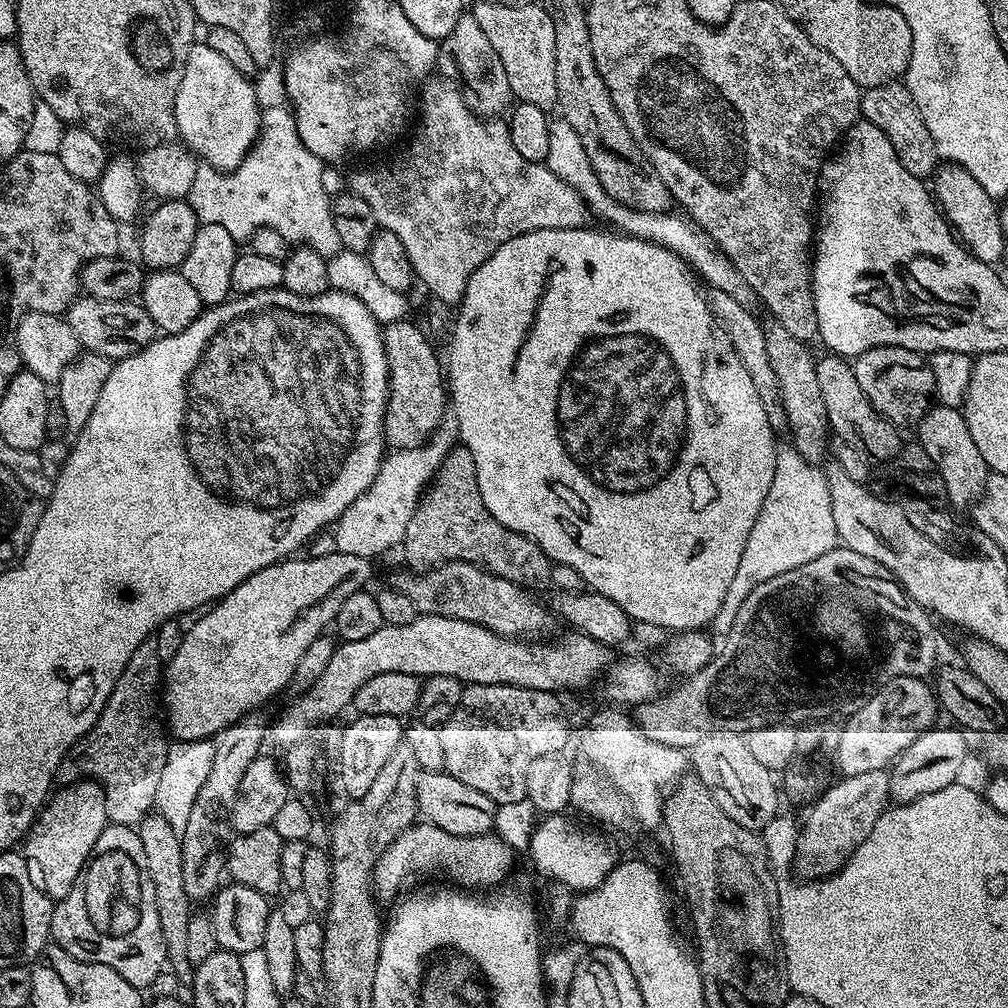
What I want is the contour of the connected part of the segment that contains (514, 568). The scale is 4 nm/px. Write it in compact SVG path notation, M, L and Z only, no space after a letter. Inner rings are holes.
M456 446L445 456L410 518L402 543L407 567L427 570L449 560L477 564L485 572L506 578L529 590L551 585L552 566L548 555L534 541L502 526L486 510L478 490L478 474L470 450Z

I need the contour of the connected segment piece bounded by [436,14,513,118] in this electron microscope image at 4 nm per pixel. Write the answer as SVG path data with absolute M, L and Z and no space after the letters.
M471 14L460 16L450 34L439 41L436 68L443 79L459 85L467 97L469 108L481 118L495 117L504 107L507 109L508 100L513 99L506 70L502 70L502 60L498 58L494 46L490 46L490 38L486 38L482 26L478 26Z

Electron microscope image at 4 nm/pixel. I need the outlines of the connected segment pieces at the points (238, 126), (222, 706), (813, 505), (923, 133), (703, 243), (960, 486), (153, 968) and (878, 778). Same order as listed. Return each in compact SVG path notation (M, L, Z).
M206 42L193 44L190 54L186 58L186 70L182 74L182 82L178 86L174 118L179 139L203 163L214 166L222 172L230 172L248 157L248 152L260 135L260 118L262 104L256 101L256 88L253 81L244 76L218 50L210 50Z
M337 550L324 552L321 556L308 556L305 560L296 559L300 558L277 560L250 574L250 578L215 601L184 634L178 654L167 661L162 672L162 712L166 717L167 731L176 740L207 741L223 728L239 724L283 688L287 689L310 642L325 635L327 628L324 627L335 621L338 610L342 610L342 602L367 585L364 583L371 578L374 565L371 559Z
M781 447L776 453L770 494L766 494L766 502L762 502L762 510L758 514L758 522L754 522L754 530L750 530L750 538L746 538L746 550L742 550L738 574L734 574L730 590L726 590L726 598L722 598L722 606L710 625L711 631L723 634L734 626L738 610L742 610L742 602L746 602L746 594L750 594L754 586L762 586L762 582L769 578L778 578L778 574L786 574L798 566L806 566L806 562L814 562L814 558L829 555L837 544L834 506L830 502L830 486L823 471L807 464L795 448Z
M903 83L883 84L863 89L860 111L863 119L878 126L878 130L882 130L886 138L890 138L890 146L894 146L898 162L902 162L902 166L906 166L910 174L928 178L937 171L938 157L934 138L930 138L930 130L926 130L926 122L922 122L922 114L918 114L918 106L914 106L914 98Z
M556 118L551 121L549 132L550 150L546 166L562 182L570 185L595 215L597 212L598 215L609 220L612 223L609 225L618 229L623 235L636 236L639 240L649 240L652 244L661 244L676 256L681 256L685 264L690 266L691 271L699 274L702 280L704 278L711 289L720 289L722 292L734 296L744 307L751 307L755 303L755 293L742 278L740 271L729 262L727 256L712 247L709 241L683 215L675 216L675 211L672 210L667 212L634 210L630 206L610 198L610 194L606 194L606 190L602 188L602 182L598 182L598 178L590 166L590 158L586 158L586 150L582 150L582 142L578 142L578 134L574 134L572 127L563 118Z
M937 403L920 419L918 431L918 443L924 447L926 454L930 454L930 462L934 462L942 474L947 503L952 503L956 508L971 509L983 494L990 473L986 462L982 462L978 445L970 435L970 426L966 426L963 411Z
M109 823L108 827L102 830L102 834L98 834L98 842L94 842L94 848L102 848L102 850L110 848L116 852L110 852L102 858L96 858L92 852L89 854L88 861L78 874L74 886L70 886L70 894L66 894L66 898L55 901L50 936L55 947L66 950L66 954L91 964L110 966L110 970L118 970L118 974L122 974L122 978L126 978L130 986L148 990L148 987L159 978L160 971L163 968L165 971L166 968L166 961L161 958L160 952L156 952L158 954L156 958L152 956L146 960L130 958L128 954L124 954L126 952L124 944L112 944L112 948L116 948L120 954L106 956L108 942L102 944L102 936L118 940L138 930L140 916L142 916L142 878L132 858L124 856L124 852L126 848L128 850L144 848L142 842L138 842L139 837L140 833L135 827L113 823Z
M870 770L866 774L854 774L829 783L827 790L816 799L816 803L807 809L808 817L799 825L796 838L795 871L800 871L804 878L823 878L839 872L841 866L852 857L852 852L870 838L870 830L878 818L889 807L890 775L885 770Z

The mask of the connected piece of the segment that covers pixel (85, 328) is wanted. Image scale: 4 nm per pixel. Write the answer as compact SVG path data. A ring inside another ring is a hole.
M81 295L68 307L66 319L87 351L96 352L113 362L144 351L144 347L158 336L156 323L150 318L143 303L132 300L99 300Z

